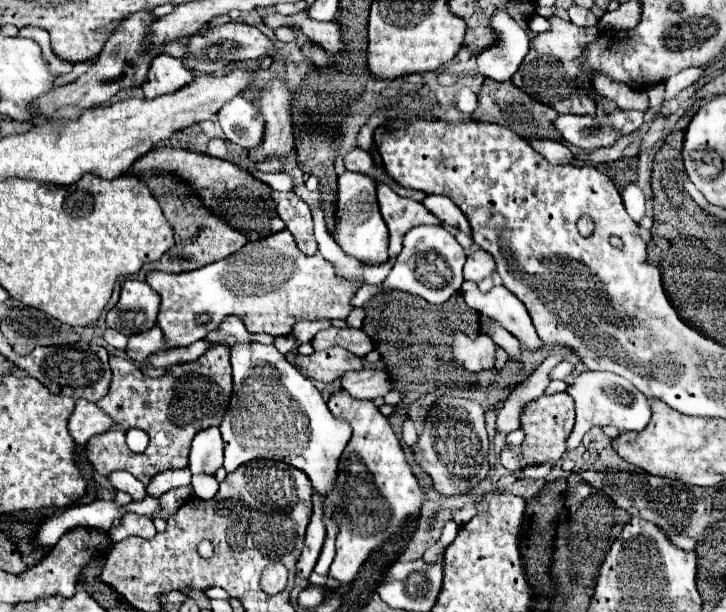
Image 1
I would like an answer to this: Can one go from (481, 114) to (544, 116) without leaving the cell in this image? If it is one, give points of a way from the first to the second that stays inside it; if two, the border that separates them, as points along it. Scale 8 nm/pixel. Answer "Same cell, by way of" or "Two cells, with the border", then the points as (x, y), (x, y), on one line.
Same cell, by way of (539, 121)

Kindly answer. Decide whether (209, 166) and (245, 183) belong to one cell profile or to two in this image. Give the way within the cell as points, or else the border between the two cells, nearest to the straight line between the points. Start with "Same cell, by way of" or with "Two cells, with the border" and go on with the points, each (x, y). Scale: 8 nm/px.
Same cell, by way of (226, 176)

